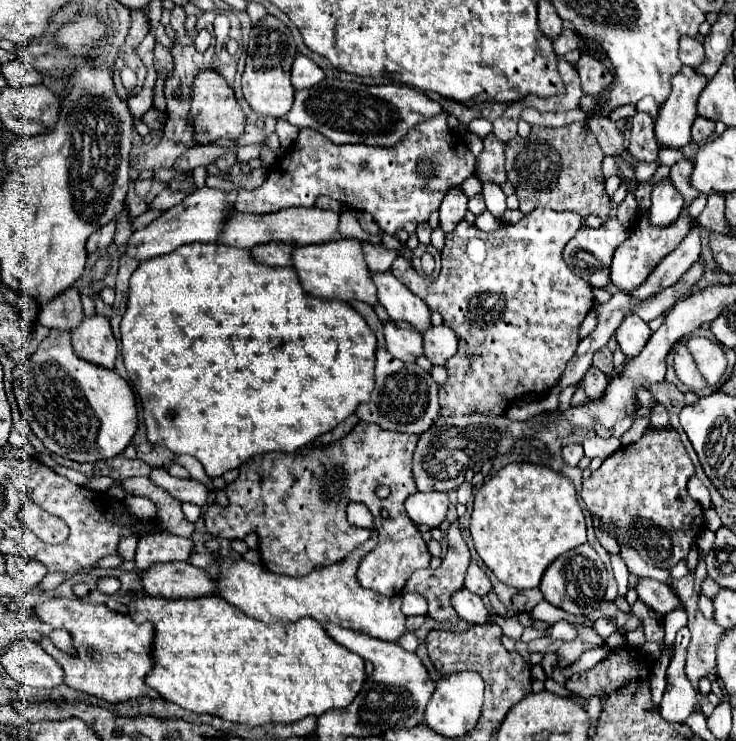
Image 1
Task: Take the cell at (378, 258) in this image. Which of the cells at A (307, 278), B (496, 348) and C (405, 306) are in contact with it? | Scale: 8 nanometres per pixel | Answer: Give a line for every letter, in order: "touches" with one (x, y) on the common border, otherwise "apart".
A: touches (364, 258)
B: touches (393, 261)
C: touches (381, 272)

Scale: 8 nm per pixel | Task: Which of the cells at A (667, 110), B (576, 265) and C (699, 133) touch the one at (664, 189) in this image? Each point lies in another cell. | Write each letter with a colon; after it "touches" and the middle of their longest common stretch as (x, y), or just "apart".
A: apart
B: apart
C: apart

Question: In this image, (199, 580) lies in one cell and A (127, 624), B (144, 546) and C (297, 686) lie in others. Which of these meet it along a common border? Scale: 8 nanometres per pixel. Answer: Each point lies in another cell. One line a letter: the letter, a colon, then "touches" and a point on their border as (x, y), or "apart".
A: apart
B: touches (162, 562)
C: touches (177, 598)

